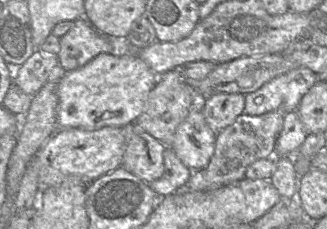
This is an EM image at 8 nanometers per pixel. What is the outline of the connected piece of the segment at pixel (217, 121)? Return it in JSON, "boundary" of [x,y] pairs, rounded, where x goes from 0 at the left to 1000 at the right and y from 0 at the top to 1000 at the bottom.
{"boundary":[[[667,406],[621,428],[615,485],[633,546],[657,576],[670,576],[743,493],[746,454],[746,410]]]}

